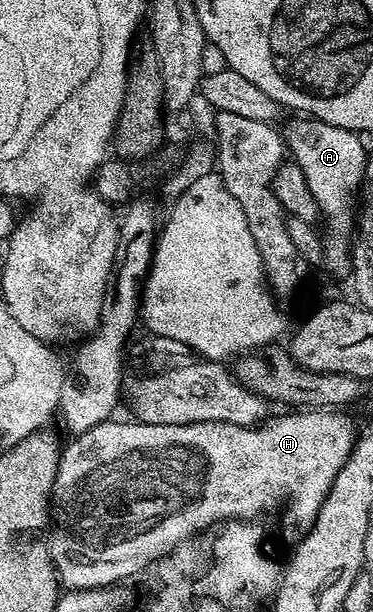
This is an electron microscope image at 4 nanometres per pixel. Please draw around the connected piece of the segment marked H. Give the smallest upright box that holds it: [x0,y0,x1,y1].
[49,410,357,592]

